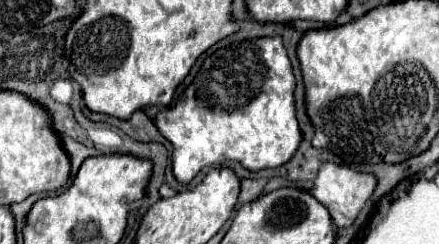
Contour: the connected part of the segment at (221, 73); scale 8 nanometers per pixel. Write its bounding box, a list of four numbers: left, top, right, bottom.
[155,36,301,184]

